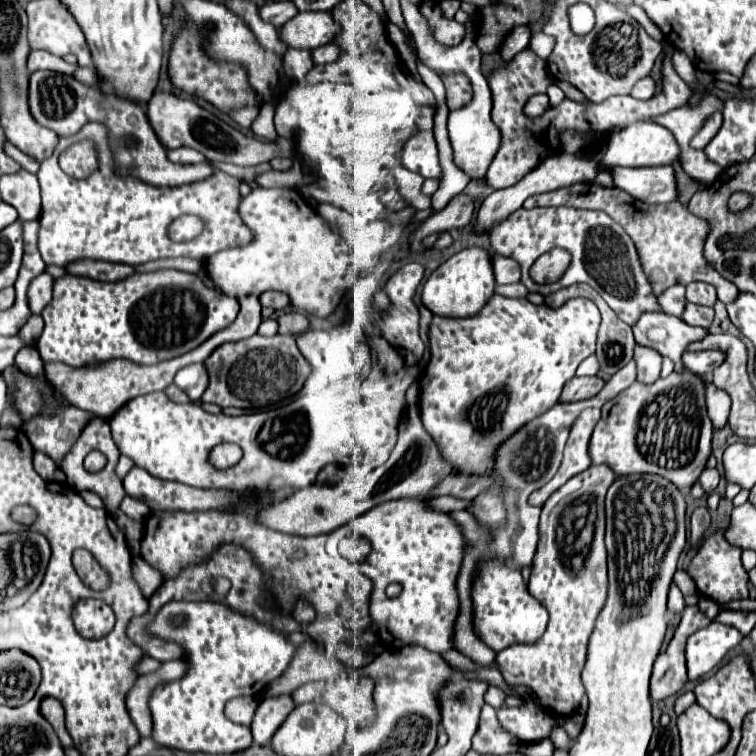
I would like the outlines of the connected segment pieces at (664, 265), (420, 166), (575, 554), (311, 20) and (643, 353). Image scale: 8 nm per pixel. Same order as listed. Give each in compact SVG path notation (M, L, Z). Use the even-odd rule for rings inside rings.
M580 182L566 188L558 188L554 192L536 194L524 202L524 208L534 208L534 206L572 206L572 208L604 210L632 238L654 296L662 294L666 288L674 284L686 286L696 280L712 284L718 290L718 300L722 300L724 304L732 302L732 298L736 298L738 294L738 288L732 282L724 280L712 266L708 266L704 258L704 242L710 234L710 222L690 214L688 208L680 202L644 204L620 188L604 188L592 182Z
M420 106L414 116L416 132L408 138L404 146L402 164L422 174L424 178L440 178L440 166L438 166L438 148L434 140L434 108L432 106Z
M592 464L560 486L542 506L540 542L528 590L544 604L550 622L538 644L512 644L496 656L504 680L512 686L530 686L544 700L552 716L574 712L584 696L580 672L586 658L586 644L608 590L604 496L614 478L616 476L608 466Z
M300 12L280 30L290 48L314 50L318 46L330 44L338 36L340 24L330 12Z
M636 344L636 348L634 348L634 362L636 362L636 372L638 372L638 380L640 382L652 384L660 376L662 356L656 350Z

